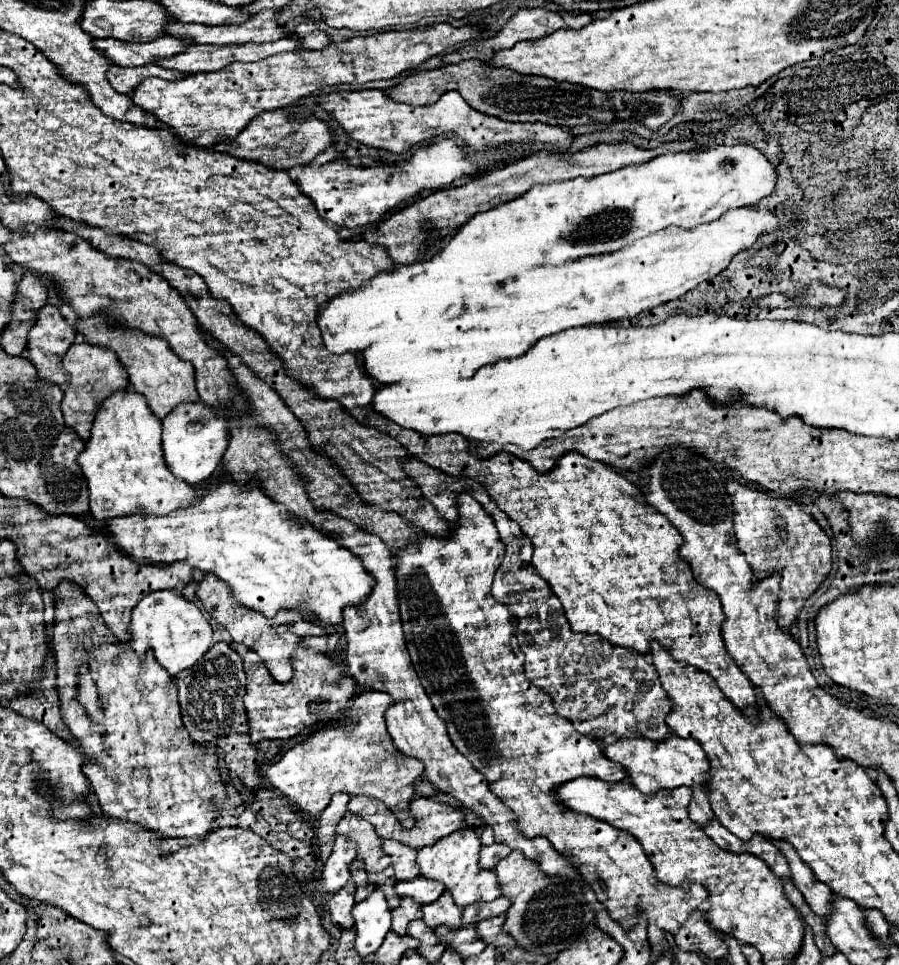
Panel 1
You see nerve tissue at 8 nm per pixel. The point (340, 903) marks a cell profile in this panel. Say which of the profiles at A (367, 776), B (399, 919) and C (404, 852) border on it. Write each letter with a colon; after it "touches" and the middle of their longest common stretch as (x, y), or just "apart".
A: apart
B: apart
C: apart

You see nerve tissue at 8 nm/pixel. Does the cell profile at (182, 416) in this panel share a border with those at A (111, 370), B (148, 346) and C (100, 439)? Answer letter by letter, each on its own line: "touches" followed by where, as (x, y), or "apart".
A: apart
B: touches (179, 404)
C: touches (166, 461)

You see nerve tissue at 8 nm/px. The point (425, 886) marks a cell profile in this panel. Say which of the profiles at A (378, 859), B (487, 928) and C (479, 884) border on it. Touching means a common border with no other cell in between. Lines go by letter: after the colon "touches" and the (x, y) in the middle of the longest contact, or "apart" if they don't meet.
A: apart
B: apart
C: touches (434, 879)

